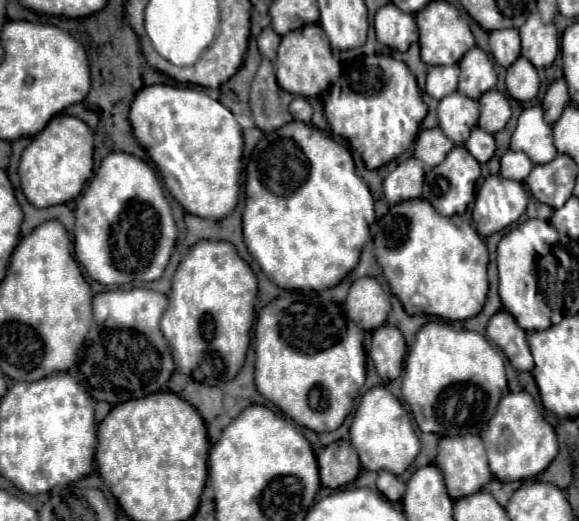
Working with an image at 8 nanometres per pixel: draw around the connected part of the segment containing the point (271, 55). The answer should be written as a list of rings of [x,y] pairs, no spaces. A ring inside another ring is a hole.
[[[266,27],[260,37],[258,37],[258,49],[264,57],[268,57],[270,61],[276,59],[276,51],[278,51],[278,45],[280,45],[280,35],[272,31],[272,27]]]

